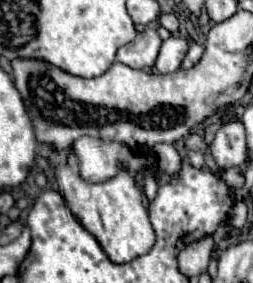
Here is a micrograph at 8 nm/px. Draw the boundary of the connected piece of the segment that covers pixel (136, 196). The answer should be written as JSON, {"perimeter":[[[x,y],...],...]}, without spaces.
{"perimeter":[[[42,144],[40,154],[56,166],[58,192],[64,196],[70,212],[98,240],[98,244],[114,264],[128,264],[152,250],[156,234],[144,206],[144,194],[136,186],[134,178],[128,176],[128,172],[120,172],[106,184],[86,184],[78,176],[78,160],[74,160],[74,152],[70,148],[66,152],[54,152],[52,148],[46,148],[46,144]]]}

